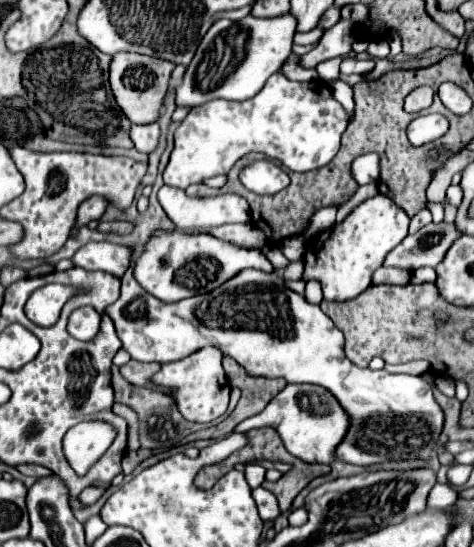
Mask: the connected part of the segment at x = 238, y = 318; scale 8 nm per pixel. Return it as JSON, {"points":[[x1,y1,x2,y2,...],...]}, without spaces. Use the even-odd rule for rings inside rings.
{"points":[[128,268,126,276,122,276,122,296,120,296,114,304,110,304,110,306,106,308,106,316,112,318,118,338,120,338,120,342,122,342,122,348,128,350,130,356,132,356,134,360,138,360,138,362,160,362,160,364,166,364,166,362,182,360,182,358,194,354,196,350,200,350,200,348,204,348,204,346,218,346,222,354,232,356,250,376,284,378,286,382,294,382,294,384,308,382,308,384,324,386,324,388,330,390,330,394,340,402,342,410,344,410,344,412,348,414,348,418,350,418,348,432,346,432,346,436,342,438,342,442,340,442,340,444,336,446,336,450,334,450,334,454,336,454,338,460,344,460,344,462,348,462,348,464,358,464,358,466,372,466,372,464,382,464,382,462,386,462,386,460,404,460,404,458,422,458,422,460,426,460,426,458,430,458,430,456,434,454,434,444,438,442,438,436,440,436,440,432,442,432,444,412,442,412,442,408,438,406,438,402,434,400,430,384,424,382,420,376,388,374,386,370,378,370,378,372,376,372,376,370,370,370,370,368,360,368,360,366,356,366,354,362,350,362,350,360,344,356,344,334,332,324,332,320,320,310,320,306,308,304,304,296,292,292,292,290,284,284,284,280,282,280,278,268,276,268,274,272,270,272,270,274,260,272,260,270,242,270,242,274,230,278,230,282,224,282,218,290,212,290,212,292,200,294,200,296,192,296,192,298,184,298,184,300,180,300,180,302,162,302,162,300,154,298,154,296,148,294,140,284,136,284,136,278,132,276,132,268]]}

